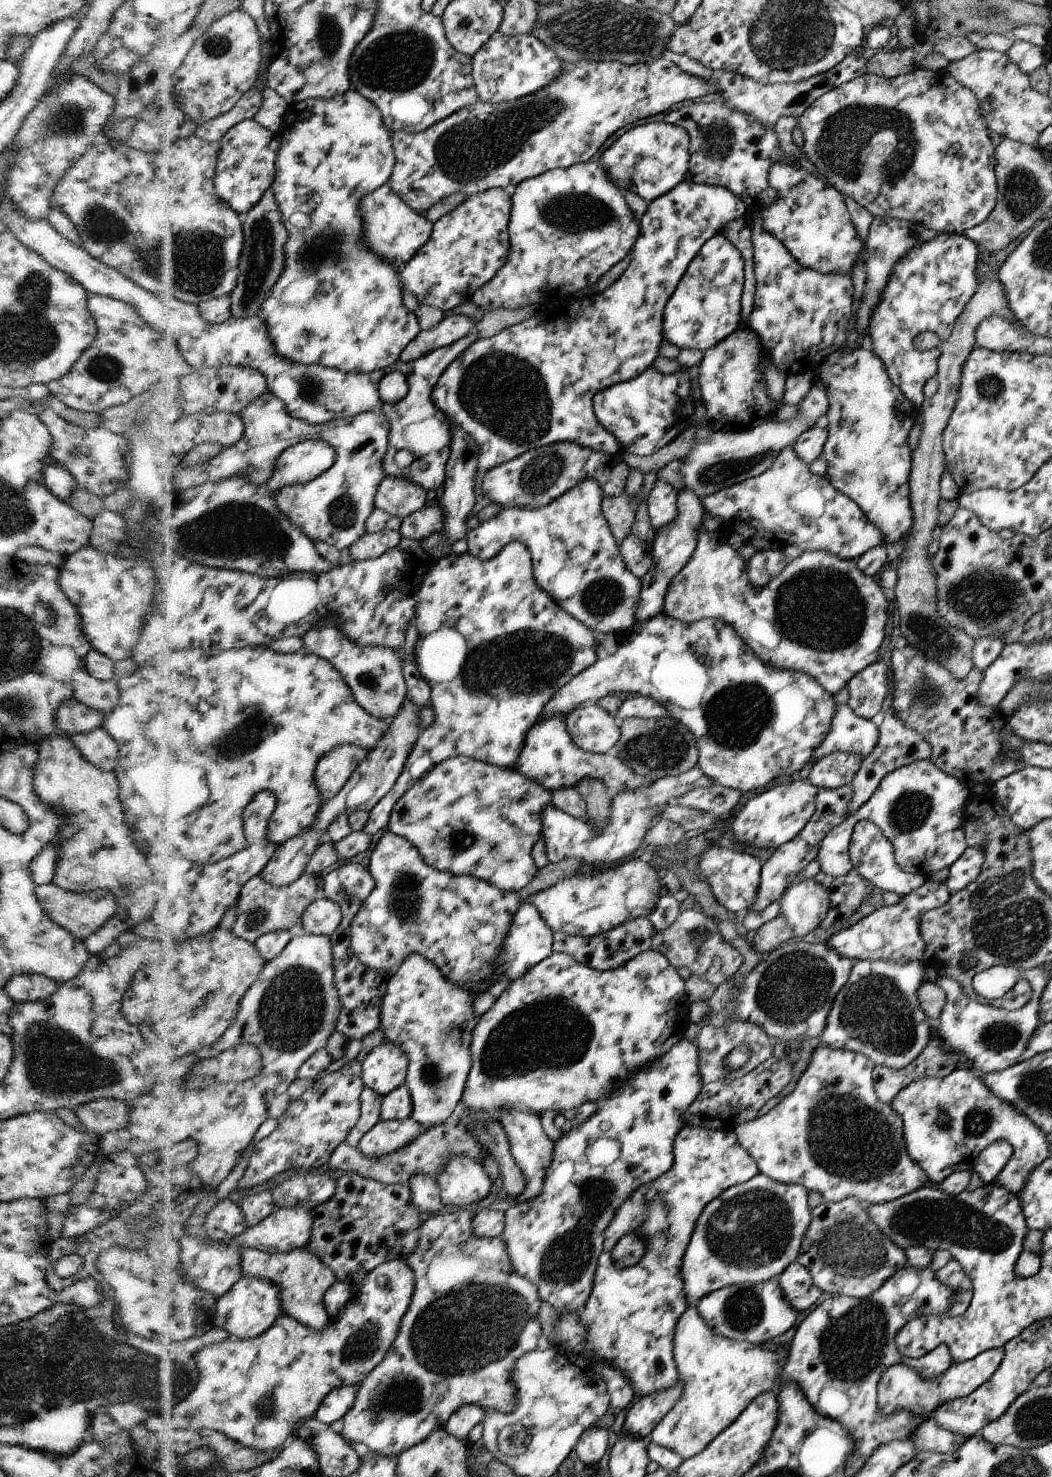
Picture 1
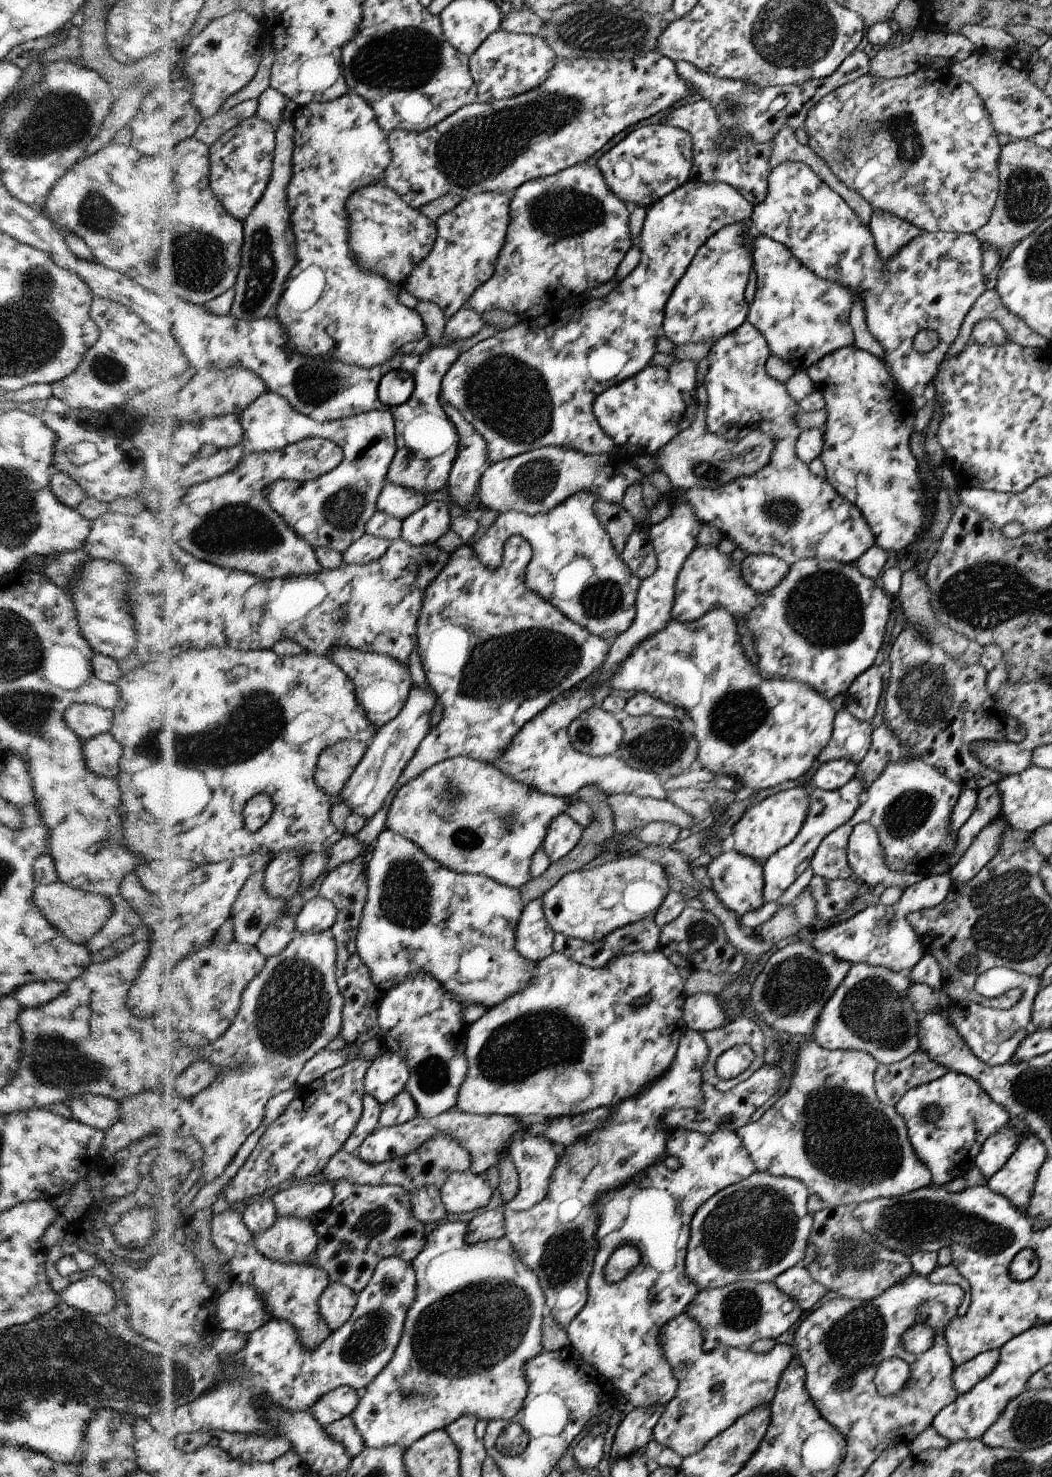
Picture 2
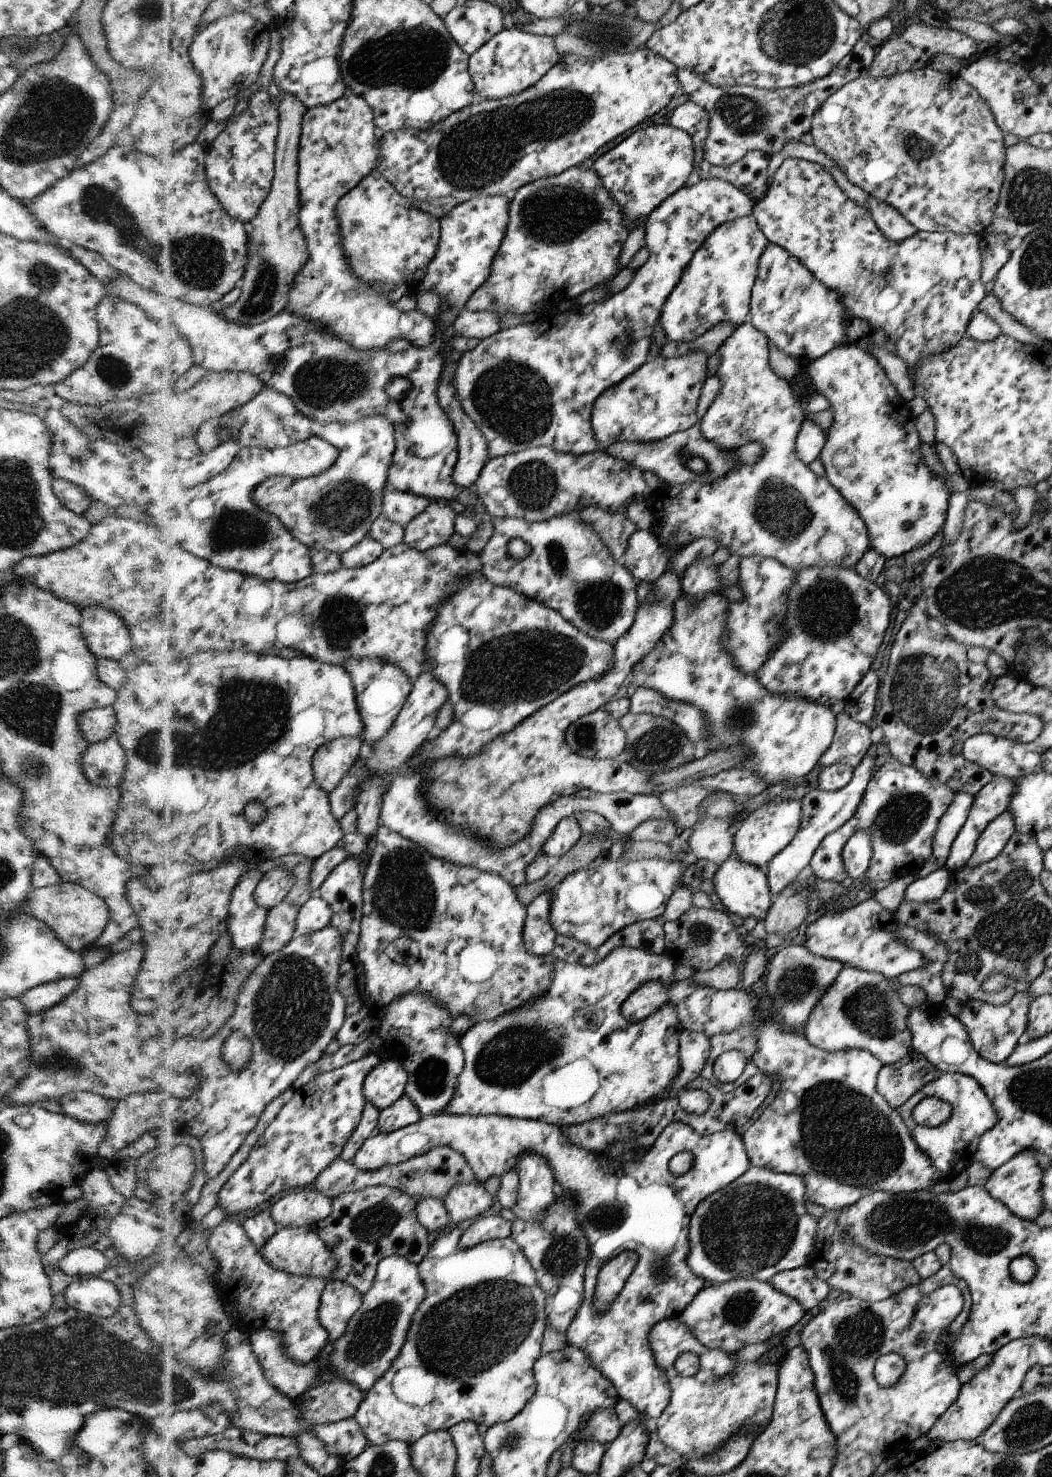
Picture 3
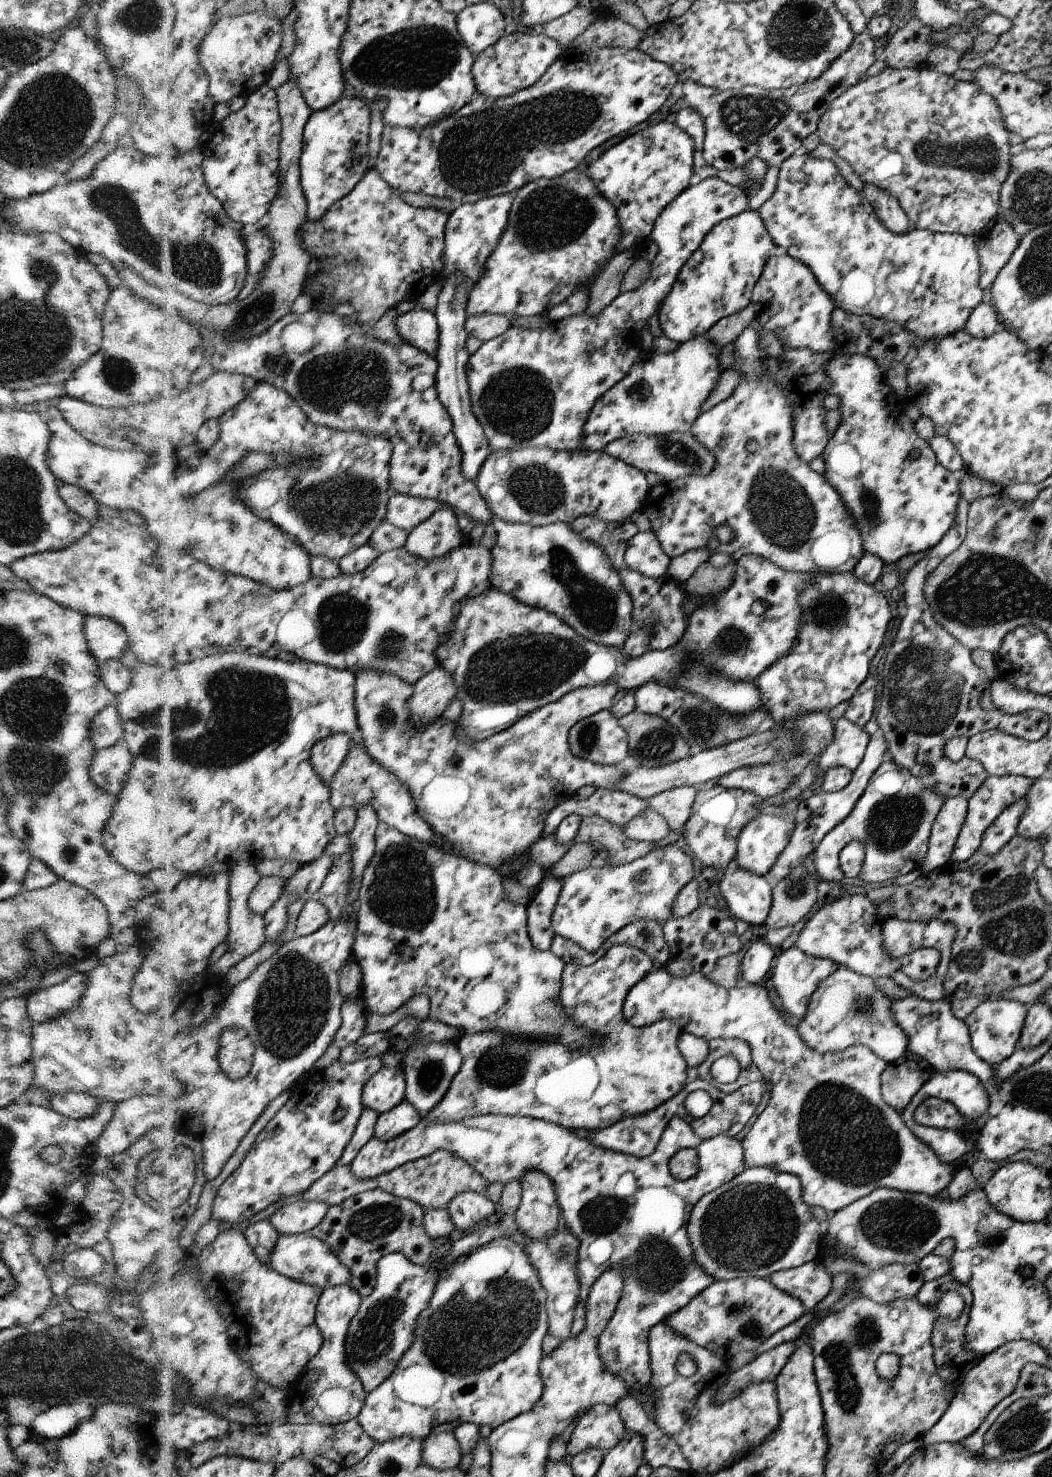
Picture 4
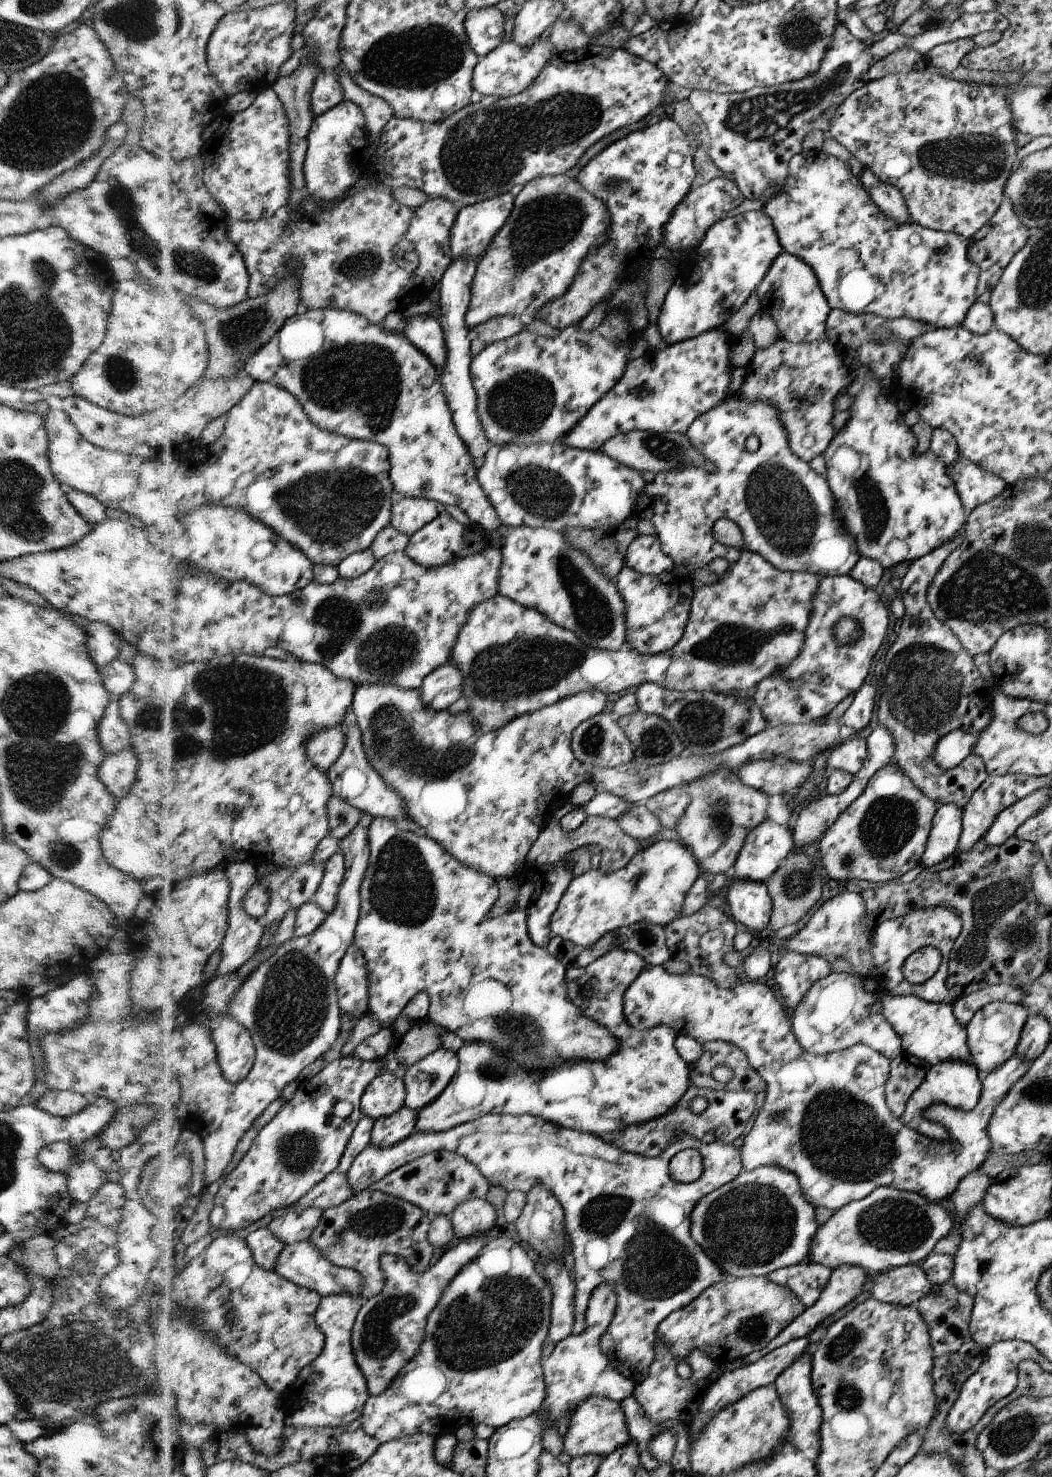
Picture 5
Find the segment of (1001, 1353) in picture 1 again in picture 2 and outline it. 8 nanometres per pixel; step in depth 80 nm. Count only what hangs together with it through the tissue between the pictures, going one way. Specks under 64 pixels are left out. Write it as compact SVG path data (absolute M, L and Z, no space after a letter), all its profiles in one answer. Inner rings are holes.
M994 1349L956 1366L953 1372L953 1387L957 1394L961 1395L972 1390L982 1379L985 1379L1000 1362L1000 1356L999 1350ZM900 1356L881 1360L877 1366L876 1388L884 1398L894 1398L898 1392L906 1390L913 1370Z

